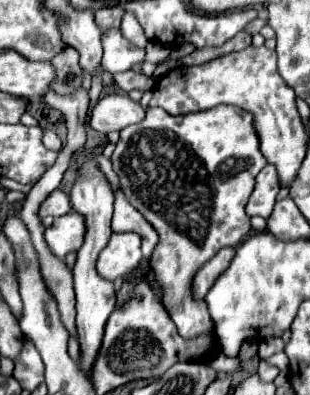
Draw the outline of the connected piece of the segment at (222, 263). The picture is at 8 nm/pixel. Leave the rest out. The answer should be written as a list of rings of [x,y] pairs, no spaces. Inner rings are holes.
[[[232,247],[222,249],[204,267],[200,267],[200,271],[194,275],[194,281],[192,281],[192,297],[194,299],[200,301],[206,297],[206,293],[214,285],[214,281],[228,269],[234,253],[236,251]]]

